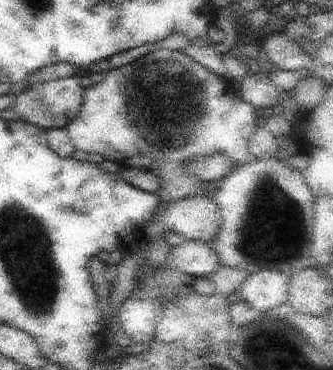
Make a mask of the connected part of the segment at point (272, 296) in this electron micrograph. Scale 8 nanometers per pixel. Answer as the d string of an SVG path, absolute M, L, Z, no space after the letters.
M274 269L251 273L241 286L241 297L261 315L288 301L289 274Z

